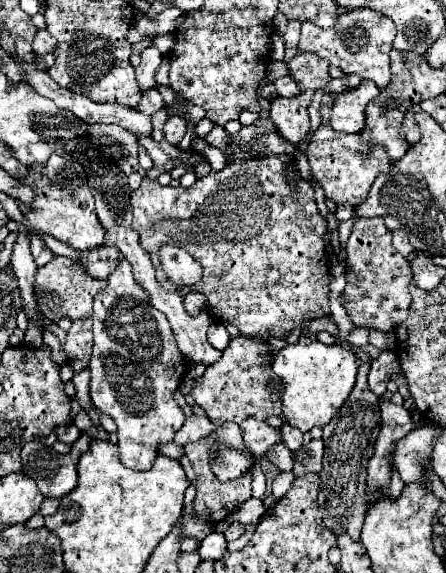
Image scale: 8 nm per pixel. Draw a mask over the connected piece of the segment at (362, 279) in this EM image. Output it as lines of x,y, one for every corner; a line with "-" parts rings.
358,217
346,245
346,313
354,327
394,331
410,311
410,263
396,253
392,235
380,217

